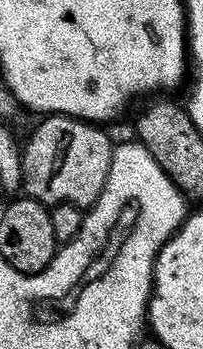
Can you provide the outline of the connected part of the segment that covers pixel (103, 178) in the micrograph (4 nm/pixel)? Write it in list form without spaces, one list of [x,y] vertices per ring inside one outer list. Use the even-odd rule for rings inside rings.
[[[51,114],[30,134],[21,147],[22,187],[25,197],[35,198],[47,208],[72,204],[89,208],[104,192],[110,165],[114,159],[112,141],[101,125],[70,118],[66,114]]]

